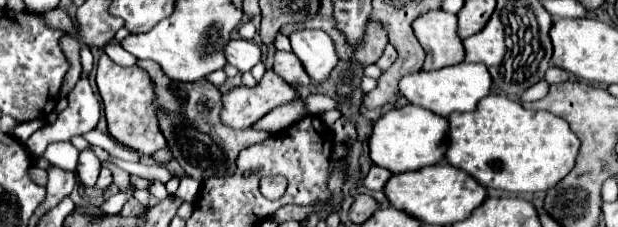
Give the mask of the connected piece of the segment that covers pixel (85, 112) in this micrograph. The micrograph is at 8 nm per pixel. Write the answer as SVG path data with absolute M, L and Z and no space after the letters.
M81 74L77 86L71 90L67 100L69 106L59 114L55 124L43 126L27 142L23 142L23 148L27 148L31 156L41 156L49 142L71 140L73 136L83 136L97 126L101 106L89 86L87 74Z

